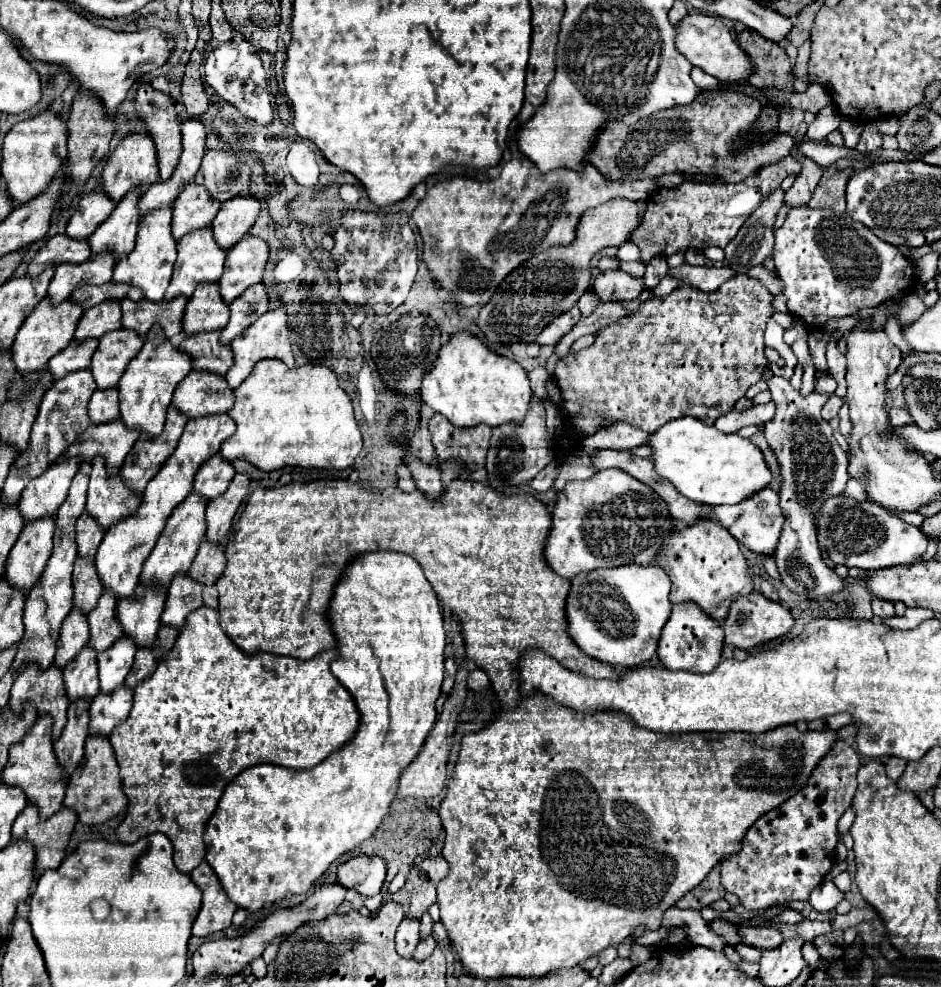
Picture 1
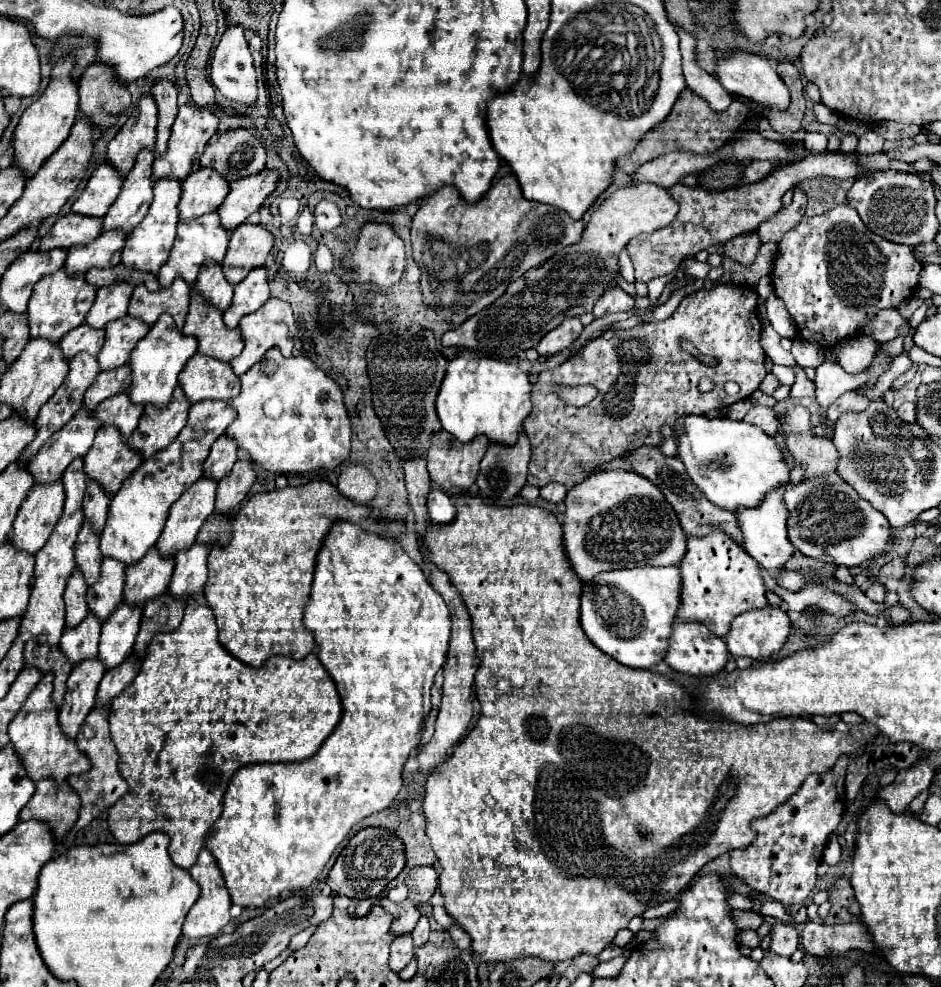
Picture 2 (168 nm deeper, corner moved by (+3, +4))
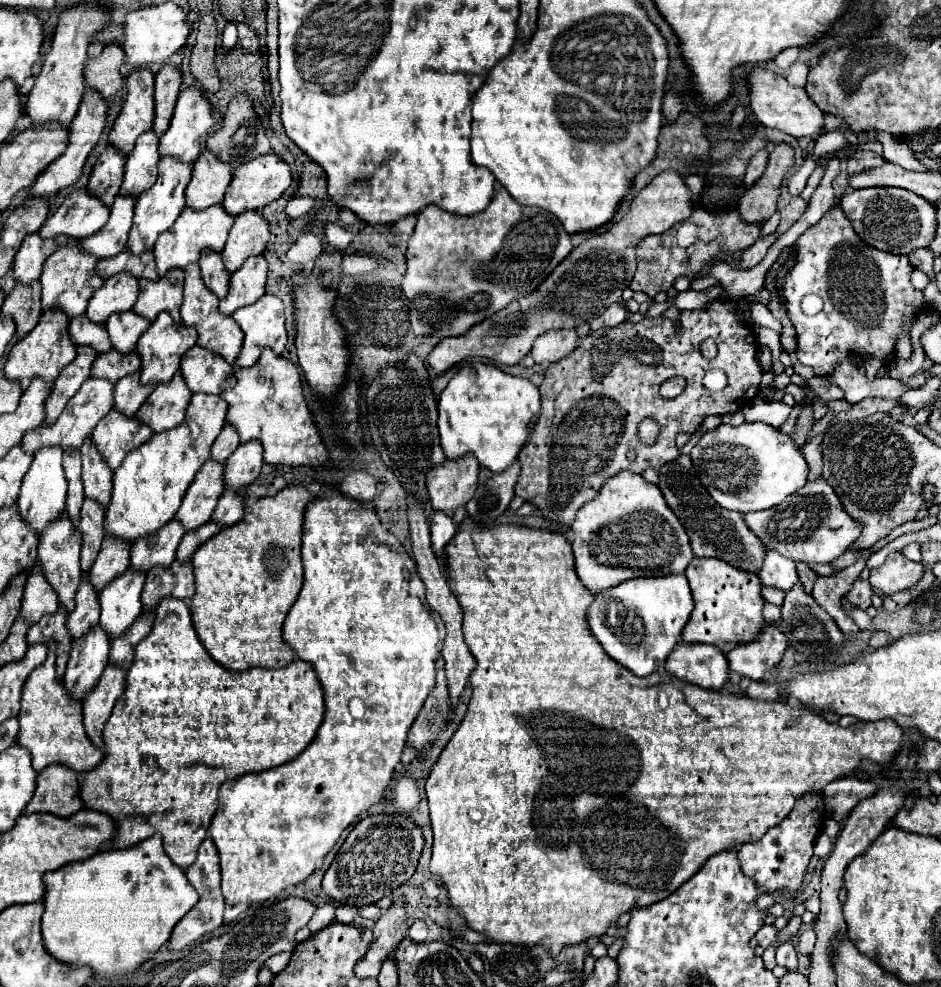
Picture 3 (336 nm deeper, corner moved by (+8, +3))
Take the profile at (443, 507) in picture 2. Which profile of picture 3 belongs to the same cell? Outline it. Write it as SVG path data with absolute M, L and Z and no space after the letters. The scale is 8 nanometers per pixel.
M430 510L430 534L432 534L432 548L438 556L442 556L444 546L452 540L452 536L456 534L456 522L454 518L446 516L444 512L436 512Z

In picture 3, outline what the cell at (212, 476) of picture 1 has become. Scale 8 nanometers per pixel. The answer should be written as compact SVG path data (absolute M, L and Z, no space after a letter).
M224 426L212 444L212 450L210 450L212 456L210 458L216 460L218 464L224 464L228 460L228 456L232 456L232 452L238 448L238 444L240 444L240 438L238 438L236 430L232 426Z

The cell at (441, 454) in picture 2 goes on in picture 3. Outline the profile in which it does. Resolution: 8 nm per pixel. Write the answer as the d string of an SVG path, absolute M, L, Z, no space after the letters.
M472 454L456 460L444 460L444 464L432 468L426 476L426 490L432 508L452 516L456 508L466 506L476 492L478 470L478 460Z

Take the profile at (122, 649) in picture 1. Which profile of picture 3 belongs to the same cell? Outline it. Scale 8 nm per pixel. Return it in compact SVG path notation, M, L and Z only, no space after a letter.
M128 568L120 578L108 584L100 594L100 628L110 640L120 638L140 616L140 592L144 586L144 576Z

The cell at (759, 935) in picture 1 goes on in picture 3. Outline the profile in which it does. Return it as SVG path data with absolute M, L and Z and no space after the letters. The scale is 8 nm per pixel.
M784 942L776 948L776 964L778 966L784 966L788 970L796 970L798 966L798 960L796 960L796 950L790 942Z

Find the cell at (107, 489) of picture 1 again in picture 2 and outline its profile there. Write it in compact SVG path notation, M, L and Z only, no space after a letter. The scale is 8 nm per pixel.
M107 423L97 431L95 443L85 455L85 473L107 493L115 495L141 461L143 459L137 451L129 451L129 443L121 439L117 427Z

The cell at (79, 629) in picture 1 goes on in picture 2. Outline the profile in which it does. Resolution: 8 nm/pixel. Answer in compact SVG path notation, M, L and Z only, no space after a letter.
M75 569L75 573L67 579L67 587L65 587L65 605L67 605L67 625L77 625L85 619L89 607L85 603L85 593L87 593L87 583L81 575L81 571Z

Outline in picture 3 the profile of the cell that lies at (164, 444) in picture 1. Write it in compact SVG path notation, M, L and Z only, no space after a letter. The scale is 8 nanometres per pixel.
M178 372L172 378L172 384L154 388L154 392L136 412L136 420L140 424L146 424L154 434L176 428L184 420L190 398L192 398L192 392L188 392L182 380L182 374Z

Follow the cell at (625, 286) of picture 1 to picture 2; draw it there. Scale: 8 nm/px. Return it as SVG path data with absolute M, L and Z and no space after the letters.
M611 287L595 305L593 315L595 319L601 319L605 315L617 313L617 311L629 311L635 305L635 299L631 295L627 295L621 287Z

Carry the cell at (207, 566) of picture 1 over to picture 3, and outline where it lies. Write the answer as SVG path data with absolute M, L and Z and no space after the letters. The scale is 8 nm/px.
M224 492L218 500L218 506L212 514L212 520L220 526L232 526L236 522L242 520L244 516L244 492L240 496L228 496L228 492Z

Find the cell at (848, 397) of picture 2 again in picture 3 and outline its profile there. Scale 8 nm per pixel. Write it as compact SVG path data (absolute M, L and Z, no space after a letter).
M864 398L862 402L852 404L850 410L836 414L836 416L834 416L834 422L858 420L858 418L866 418L866 416L876 414L876 412L884 412L884 414L888 414L896 404L904 404L904 402L902 402L902 400L894 402L894 400L884 400L884 398Z

